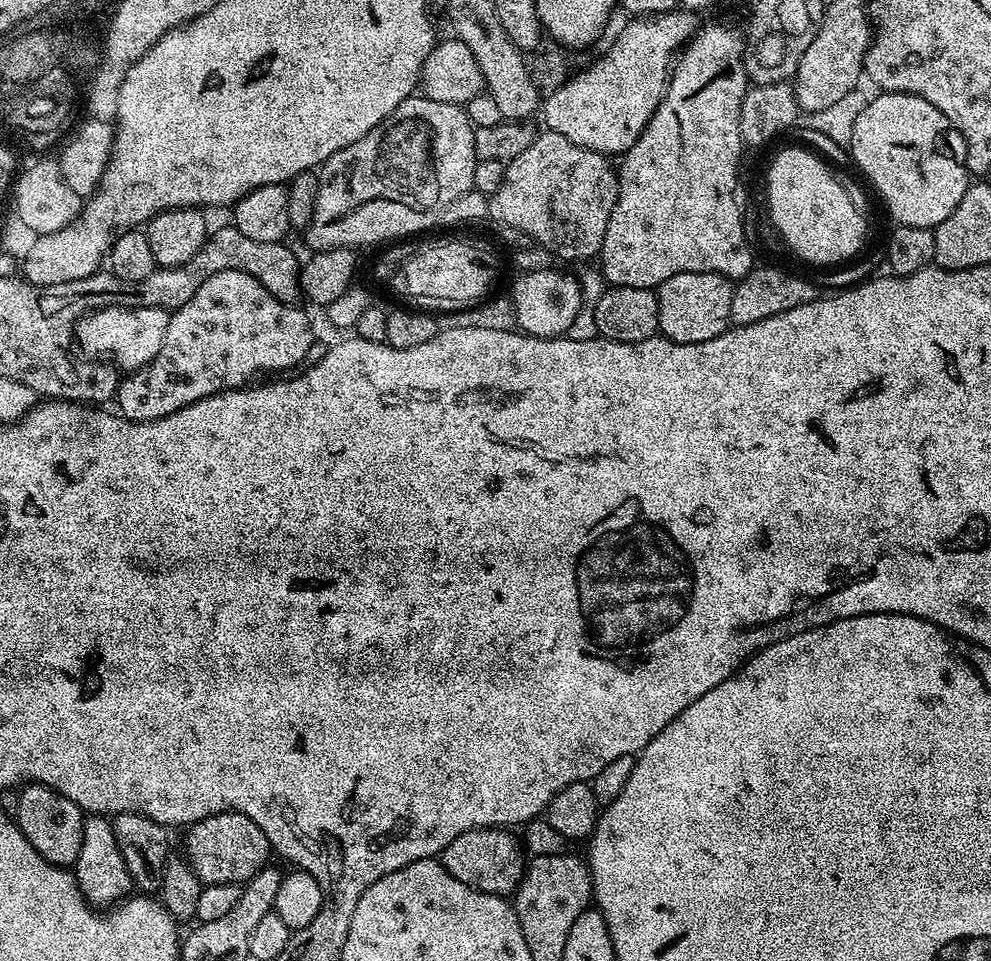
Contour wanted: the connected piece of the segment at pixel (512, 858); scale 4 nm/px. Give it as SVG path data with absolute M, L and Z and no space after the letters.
M497 826L471 828L466 830L466 834L458 834L458 838L454 838L454 842L450 842L450 846L443 850L444 869L454 874L458 882L477 888L479 892L489 892L502 897L515 893L520 886L520 879L524 876L526 856L522 851L521 841L516 841L508 832L511 831L507 827Z

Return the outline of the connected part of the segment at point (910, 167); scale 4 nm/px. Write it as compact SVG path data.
M883 92L858 115L850 152L869 182L880 191L897 225L935 229L962 202L962 194L966 194L970 183L967 167L936 156L940 139L949 128L948 119L938 109L908 92Z

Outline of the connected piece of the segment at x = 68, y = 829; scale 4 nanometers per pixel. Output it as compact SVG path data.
M28 782L19 789L19 792L14 819L22 830L26 842L30 842L30 846L34 846L34 850L38 850L38 854L42 854L46 862L57 864L59 868L75 865L78 850L82 850L82 826L86 815L84 809L45 784Z

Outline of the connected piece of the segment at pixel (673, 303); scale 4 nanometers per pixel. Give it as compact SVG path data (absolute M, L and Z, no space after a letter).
M687 272L666 278L655 289L658 298L659 335L679 344L710 342L730 327L730 298L733 281L717 272Z

